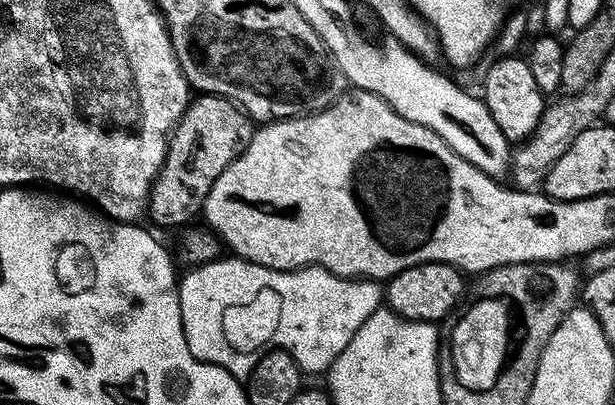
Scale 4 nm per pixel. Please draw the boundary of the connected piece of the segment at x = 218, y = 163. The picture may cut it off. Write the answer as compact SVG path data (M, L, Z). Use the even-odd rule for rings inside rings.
M197 94L168 137L164 164L148 194L147 218L152 218L160 227L187 228L193 222L191 219L203 212L214 181L218 181L225 169L244 152L246 145L250 145L253 130L253 120L235 103L221 95Z

